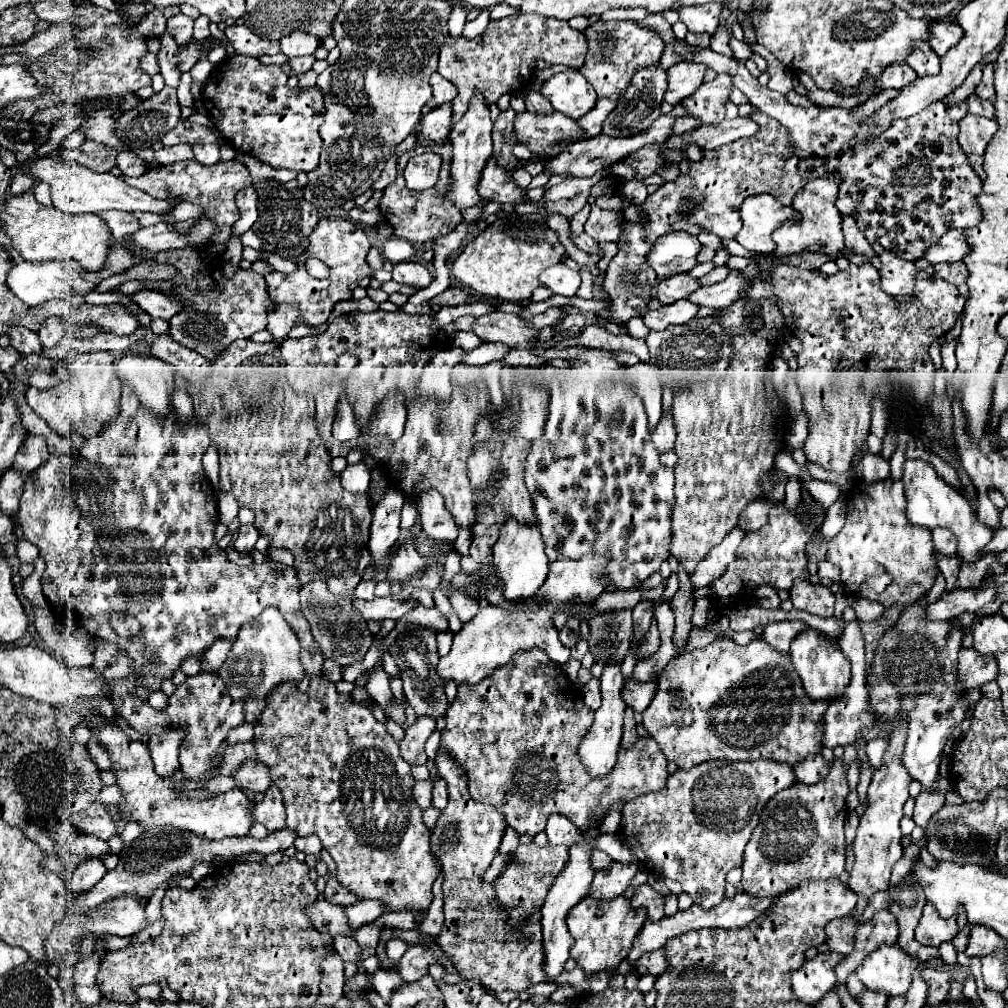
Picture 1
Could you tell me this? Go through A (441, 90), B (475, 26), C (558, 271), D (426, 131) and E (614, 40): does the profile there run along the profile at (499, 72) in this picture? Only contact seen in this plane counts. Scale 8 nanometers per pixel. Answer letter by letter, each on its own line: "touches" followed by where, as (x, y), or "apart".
A: touches (451, 82)
B: touches (478, 36)
C: apart
D: touches (450, 116)
E: touches (587, 49)

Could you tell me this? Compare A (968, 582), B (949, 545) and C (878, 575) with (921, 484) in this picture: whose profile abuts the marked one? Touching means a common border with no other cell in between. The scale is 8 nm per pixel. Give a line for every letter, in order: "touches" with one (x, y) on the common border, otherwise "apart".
A: touches (970, 563)
B: touches (951, 532)
C: touches (905, 510)

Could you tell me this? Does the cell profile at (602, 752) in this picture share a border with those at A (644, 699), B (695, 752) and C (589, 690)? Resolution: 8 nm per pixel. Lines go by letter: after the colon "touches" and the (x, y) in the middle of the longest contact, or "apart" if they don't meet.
A: touches (622, 696)
B: apart
C: touches (600, 694)

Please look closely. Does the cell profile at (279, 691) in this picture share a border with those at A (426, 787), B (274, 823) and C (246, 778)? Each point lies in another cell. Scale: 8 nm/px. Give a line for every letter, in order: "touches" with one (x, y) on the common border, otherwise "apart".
A: touches (414, 799)
B: touches (283, 804)
C: touches (269, 771)

